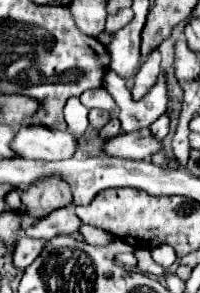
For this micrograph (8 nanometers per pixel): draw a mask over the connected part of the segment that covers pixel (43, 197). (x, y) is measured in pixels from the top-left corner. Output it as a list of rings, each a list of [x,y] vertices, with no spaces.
[[[55,176],[41,180],[41,184],[29,184],[29,188],[21,192],[27,216],[31,216],[33,220],[39,220],[59,206],[67,206],[72,199],[70,185],[65,184],[65,180],[57,180]]]

